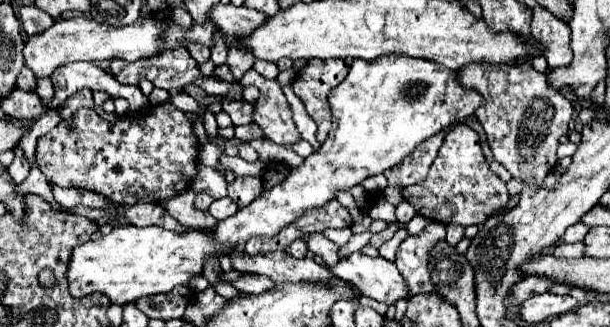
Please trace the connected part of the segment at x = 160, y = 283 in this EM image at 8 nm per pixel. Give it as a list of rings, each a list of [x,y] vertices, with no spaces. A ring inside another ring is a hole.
[[[390,55],[390,57],[378,57],[374,61],[354,59],[346,79],[332,89],[328,103],[332,109],[332,131],[328,141],[324,141],[318,151],[306,157],[300,167],[290,169],[288,177],[282,183],[264,191],[248,207],[238,209],[236,215],[224,221],[218,221],[212,229],[206,229],[206,231],[186,229],[184,233],[176,233],[156,225],[152,227],[128,225],[122,229],[112,229],[108,235],[102,235],[98,241],[88,241],[84,245],[78,245],[70,257],[70,267],[68,267],[70,293],[74,297],[84,297],[84,295],[90,295],[92,291],[100,291],[108,295],[112,303],[126,305],[142,297],[168,293],[174,287],[188,285],[192,277],[202,275],[204,263],[208,263],[210,259],[218,259],[220,255],[236,249],[238,243],[246,243],[252,237],[274,237],[282,229],[286,229],[290,223],[306,215],[308,211],[320,209],[328,201],[336,199],[338,191],[350,191],[354,185],[362,185],[364,179],[384,173],[386,169],[394,165],[400,165],[416,149],[416,145],[444,131],[452,123],[464,121],[484,103],[484,99],[476,91],[462,89],[456,81],[454,71],[446,69],[444,65],[434,65],[434,61],[414,59],[406,55],[398,55],[398,57]]]

